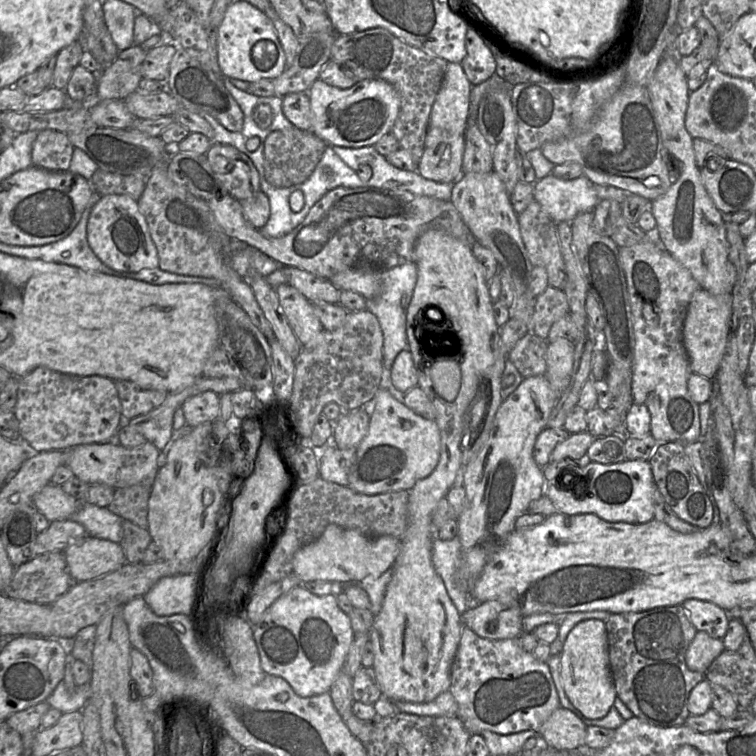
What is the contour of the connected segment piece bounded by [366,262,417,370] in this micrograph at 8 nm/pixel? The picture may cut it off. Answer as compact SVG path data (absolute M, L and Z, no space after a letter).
M407 262L383 270L380 274L380 294L375 299L367 300L366 310L370 311L377 317L383 333L383 367L389 370L398 353L404 349L408 349L406 314L416 282L417 266L414 262Z

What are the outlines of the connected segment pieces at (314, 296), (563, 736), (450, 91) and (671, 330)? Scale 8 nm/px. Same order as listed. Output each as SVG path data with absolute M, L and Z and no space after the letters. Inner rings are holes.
M289 267L288 284L296 288L307 300L312 302L340 303L341 290L328 279L310 272Z
M557 708L542 725L538 735L557 750L573 750L585 743L587 725L572 711Z
M448 63L440 89L432 105L424 151L418 162L417 171L423 178L439 183L449 183L455 182L463 173L464 135L468 122L471 88L472 85L461 63Z
M642 242L619 247L619 256L626 279L626 288L632 314L634 354L632 361L633 403L645 405L650 412L650 434L658 443L699 440L700 411L688 392L688 379L692 374L683 344L683 324L691 297L700 289L690 271L677 261L663 246L655 242Z

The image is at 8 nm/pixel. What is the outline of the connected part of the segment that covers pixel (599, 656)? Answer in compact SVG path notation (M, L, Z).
M589 619L572 629L561 652L560 676L568 699L586 718L601 719L608 714L617 693L610 670L605 622Z

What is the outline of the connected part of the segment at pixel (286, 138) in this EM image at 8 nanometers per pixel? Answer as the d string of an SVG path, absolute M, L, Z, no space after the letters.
M295 126L273 131L264 143L264 173L267 181L277 188L305 182L315 170L327 145L312 131L303 131Z

